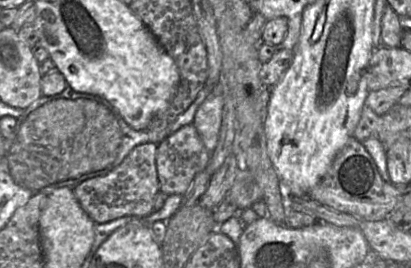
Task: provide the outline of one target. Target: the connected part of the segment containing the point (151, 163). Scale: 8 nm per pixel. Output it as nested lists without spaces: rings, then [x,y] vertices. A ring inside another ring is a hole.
[[[154,143],[138,145],[108,174],[87,179],[73,188],[80,206],[94,223],[107,223],[125,216],[143,219],[154,212],[154,200],[160,192],[156,151]]]

